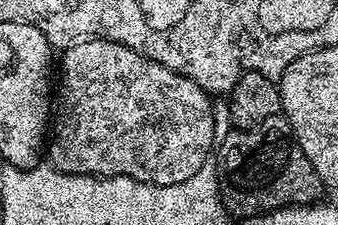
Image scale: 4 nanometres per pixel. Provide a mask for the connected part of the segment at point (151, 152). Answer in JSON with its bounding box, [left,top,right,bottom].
[46,38,218,186]

